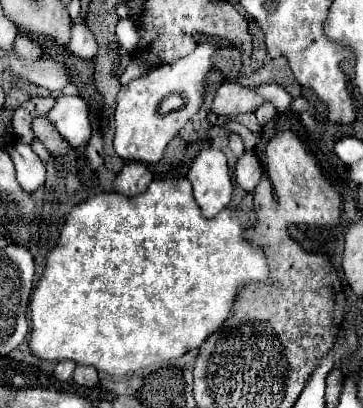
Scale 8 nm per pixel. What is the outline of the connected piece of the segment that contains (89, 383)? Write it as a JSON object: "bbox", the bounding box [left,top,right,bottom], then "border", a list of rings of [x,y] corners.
{"bbox":[73,365,97,387],"border":[[[77,365],[77,369],[75,369],[75,377],[73,379],[81,379],[81,385],[83,387],[95,387],[97,385],[97,369],[93,369],[93,367],[81,367],[81,365]]]}

